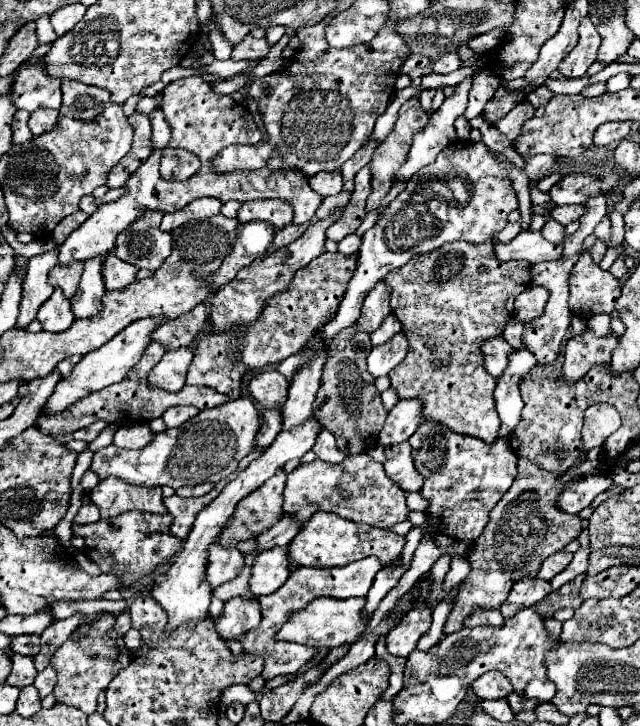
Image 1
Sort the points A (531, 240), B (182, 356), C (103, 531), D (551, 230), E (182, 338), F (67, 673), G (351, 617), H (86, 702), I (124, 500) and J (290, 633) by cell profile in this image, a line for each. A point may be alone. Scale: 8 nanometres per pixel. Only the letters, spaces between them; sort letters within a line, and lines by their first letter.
A
B
C
D
E
F H
G J
I

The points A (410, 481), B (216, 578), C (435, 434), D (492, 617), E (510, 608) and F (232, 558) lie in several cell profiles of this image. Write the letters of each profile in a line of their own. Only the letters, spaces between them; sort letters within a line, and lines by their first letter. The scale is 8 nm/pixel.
A
B F
C
D
E

